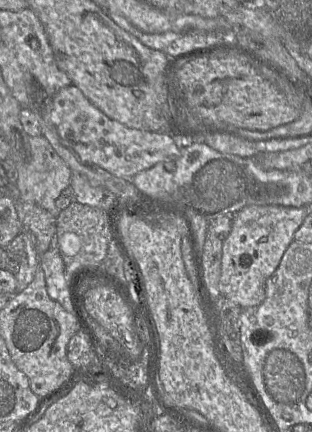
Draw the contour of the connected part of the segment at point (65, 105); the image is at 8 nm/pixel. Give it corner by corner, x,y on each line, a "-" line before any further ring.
71,84
52,97
51,121
59,136
82,160
95,164
116,177
131,179
137,173
168,158
179,156
180,148
168,133
129,128
108,118

